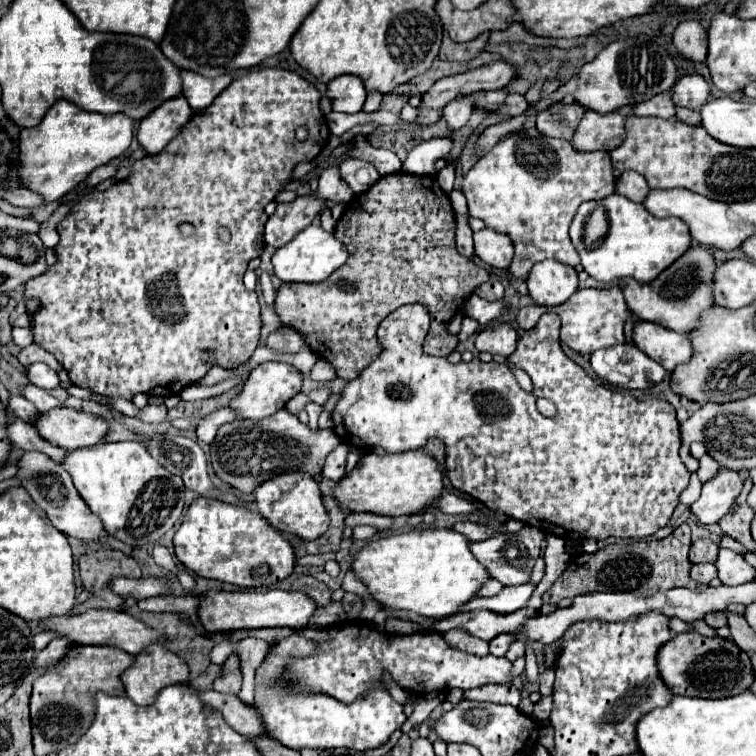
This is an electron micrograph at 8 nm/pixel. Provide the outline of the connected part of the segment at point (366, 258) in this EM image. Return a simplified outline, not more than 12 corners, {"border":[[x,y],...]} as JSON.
{"border":[[430,175],[356,195],[334,235],[348,263],[282,283],[274,309],[350,381],[402,305],[430,313],[422,349],[490,279],[458,255]]}

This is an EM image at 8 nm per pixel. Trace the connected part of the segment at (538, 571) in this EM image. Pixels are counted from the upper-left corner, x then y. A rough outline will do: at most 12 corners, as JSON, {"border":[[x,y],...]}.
{"border":[[538,559],[526,585],[504,587],[494,597],[474,597],[460,611],[522,609],[544,575]]}

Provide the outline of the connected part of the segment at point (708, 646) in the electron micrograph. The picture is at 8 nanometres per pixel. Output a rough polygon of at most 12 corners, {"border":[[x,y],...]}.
{"border":[[678,633],[656,665],[674,695],[724,699],[754,681],[732,641]]}

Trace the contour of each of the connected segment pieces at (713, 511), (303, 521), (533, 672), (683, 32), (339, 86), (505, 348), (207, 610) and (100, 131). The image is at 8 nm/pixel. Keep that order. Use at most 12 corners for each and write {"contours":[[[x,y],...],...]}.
{"contours":[[[720,469],[690,505],[700,523],[718,523],[742,491],[736,471]],[[280,473],[258,485],[260,513],[310,541],[328,529],[312,475]],[[532,649],[525,651],[526,676],[538,680],[540,674],[536,654]],[[698,21],[674,31],[676,49],[692,61],[708,55],[708,33]],[[356,75],[328,83],[334,111],[358,113],[366,89]],[[508,323],[476,335],[476,349],[508,357],[518,333]],[[208,591],[198,619],[210,633],[306,627],[302,591]],[[56,101],[20,133],[20,179],[60,201],[138,121]]]}

